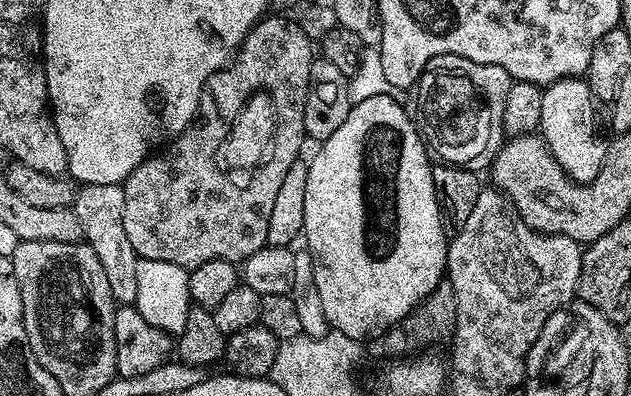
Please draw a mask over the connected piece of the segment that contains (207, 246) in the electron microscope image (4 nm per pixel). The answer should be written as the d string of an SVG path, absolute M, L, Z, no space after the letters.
M181 134L173 139L165 148L144 159L132 173L121 183L124 192L124 232L128 232L128 241L132 243L132 248L138 253L139 258L148 260L164 260L171 264L178 264L185 268L193 268L200 264L208 264L208 260L228 260L235 264L245 262L248 256L252 256L255 248L267 245L266 237L268 236L268 220L272 217L272 207L276 200L280 184L284 184L284 176L288 173L288 168L292 168L294 162L299 161L300 156L297 154L276 154L272 150L266 154L264 161L253 171L254 179L247 186L237 186L233 182L231 175L226 173L222 178L186 178L186 138Z

